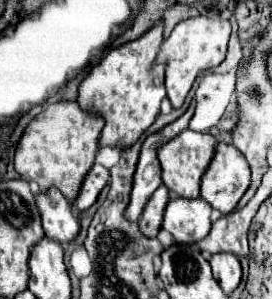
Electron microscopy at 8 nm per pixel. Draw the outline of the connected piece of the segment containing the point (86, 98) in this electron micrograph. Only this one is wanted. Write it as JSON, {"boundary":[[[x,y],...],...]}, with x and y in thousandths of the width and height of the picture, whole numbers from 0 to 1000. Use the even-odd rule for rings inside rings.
{"boundary":[[[588,64],[522,124],[412,164],[294,278],[287,351],[353,371],[382,391],[390,418],[368,452],[368,492],[478,492],[574,398],[588,338],[610,324],[603,298],[603,211],[574,211],[581,171],[603,144],[603,70]]]}

